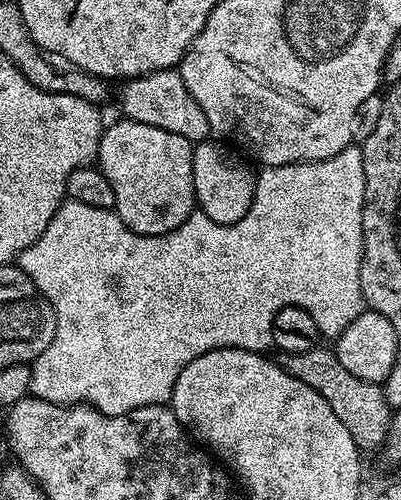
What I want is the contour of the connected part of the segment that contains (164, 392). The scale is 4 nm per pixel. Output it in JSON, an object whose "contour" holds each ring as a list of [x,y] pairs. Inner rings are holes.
{"contour":[[[352,144],[347,146],[341,152],[337,152],[337,156],[329,156],[325,160],[317,160],[316,162],[290,162],[284,166],[268,166],[260,169],[255,179],[255,195],[253,196],[252,206],[248,210],[248,214],[240,220],[239,223],[222,226],[219,223],[214,223],[209,216],[196,212],[190,214],[185,221],[175,230],[170,230],[164,234],[138,234],[132,230],[128,230],[127,225],[119,219],[119,215],[114,210],[106,210],[105,208],[92,208],[90,204],[81,204],[70,200],[64,201],[63,205],[57,208],[57,212],[53,216],[53,220],[49,220],[49,228],[45,228],[45,232],[41,232],[41,236],[37,236],[37,240],[33,240],[33,244],[29,244],[29,248],[25,248],[19,253],[17,265],[20,270],[24,270],[29,276],[29,280],[33,280],[33,284],[39,289],[39,295],[49,303],[55,313],[55,335],[49,344],[49,348],[45,348],[45,352],[41,352],[41,356],[37,356],[34,362],[30,363],[31,367],[31,394],[41,400],[49,400],[58,406],[74,406],[82,404],[92,406],[95,410],[100,410],[103,414],[109,416],[121,416],[133,412],[137,408],[145,408],[146,406],[162,406],[170,403],[173,396],[173,388],[177,384],[177,376],[181,376],[181,368],[185,368],[185,364],[189,364],[193,360],[197,360],[197,356],[205,356],[205,352],[213,352],[221,348],[229,348],[236,346],[238,350],[253,350],[256,352],[270,351],[273,346],[273,316],[277,316],[277,312],[281,312],[281,308],[286,306],[296,306],[297,308],[305,308],[305,312],[309,312],[309,316],[313,316],[313,320],[317,324],[320,335],[324,339],[334,340],[338,338],[341,332],[345,332],[345,328],[349,328],[349,324],[353,324],[353,320],[357,320],[357,316],[365,309],[363,301],[363,293],[361,292],[361,260],[363,259],[363,197],[365,196],[365,168],[363,167],[363,152],[358,145]]]}

